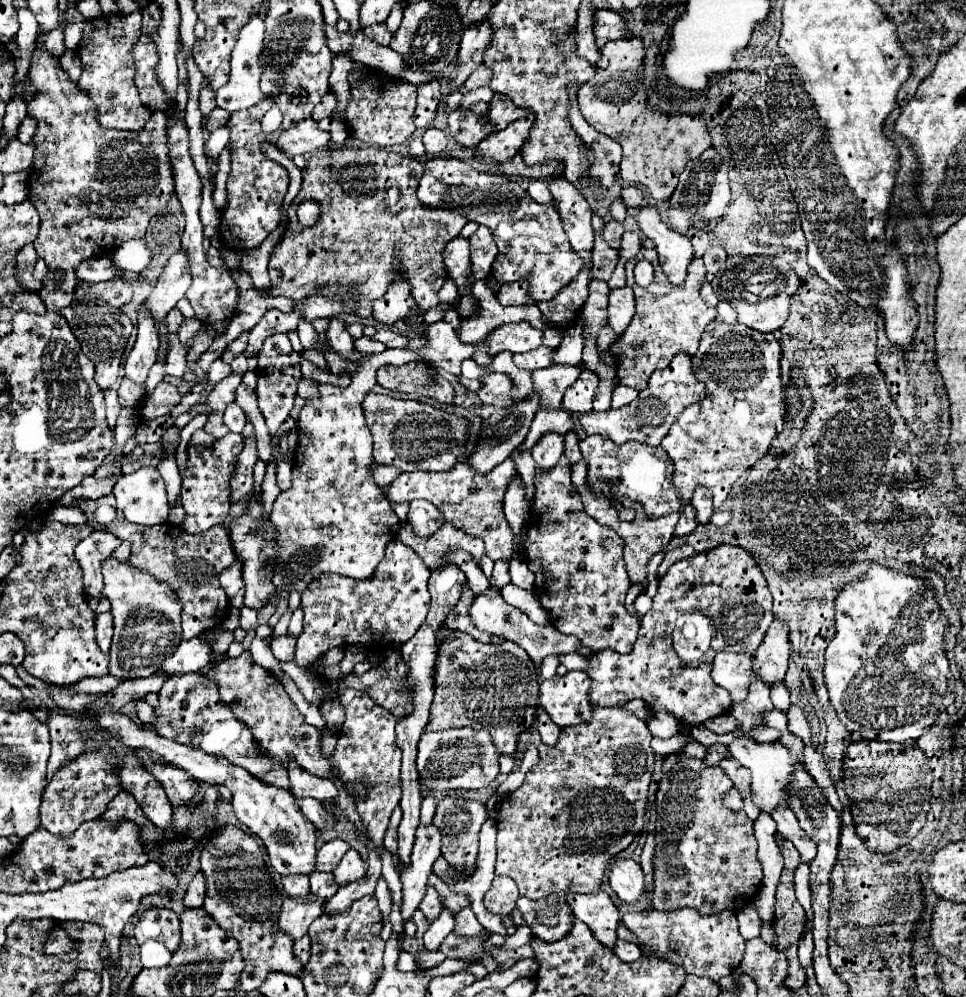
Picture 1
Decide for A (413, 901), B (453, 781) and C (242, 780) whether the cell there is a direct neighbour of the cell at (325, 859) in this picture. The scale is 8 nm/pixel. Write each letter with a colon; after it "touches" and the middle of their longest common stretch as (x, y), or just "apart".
A: apart
B: apart
C: touches (316, 857)

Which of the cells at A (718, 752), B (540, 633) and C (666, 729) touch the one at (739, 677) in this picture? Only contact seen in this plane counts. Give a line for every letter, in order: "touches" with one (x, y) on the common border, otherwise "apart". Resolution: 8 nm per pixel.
A: apart
B: apart
C: apart

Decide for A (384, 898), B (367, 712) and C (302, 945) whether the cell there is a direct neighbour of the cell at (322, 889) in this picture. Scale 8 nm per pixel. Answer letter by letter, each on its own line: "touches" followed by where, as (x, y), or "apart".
A: apart
B: touches (333, 894)
C: apart

